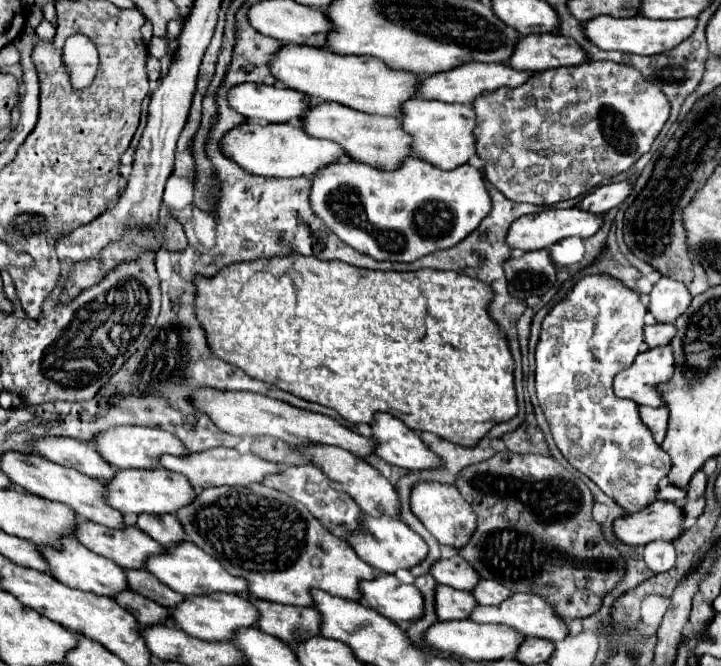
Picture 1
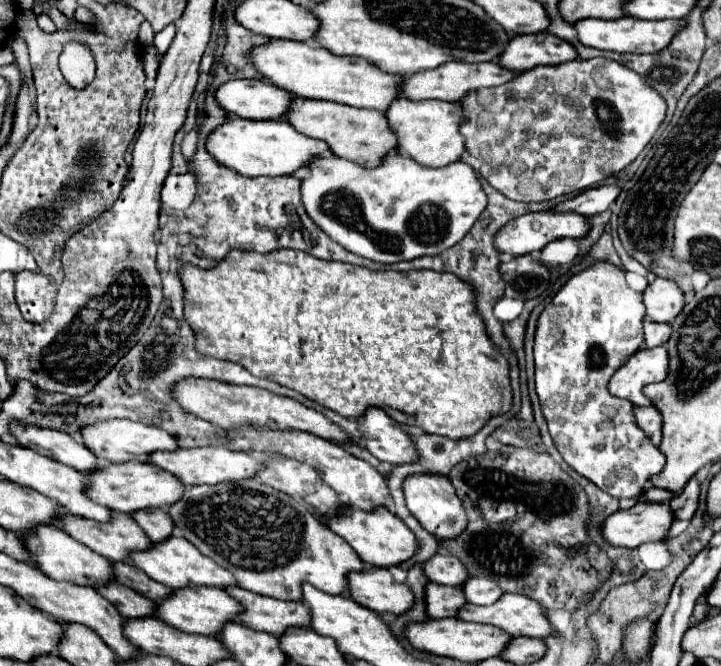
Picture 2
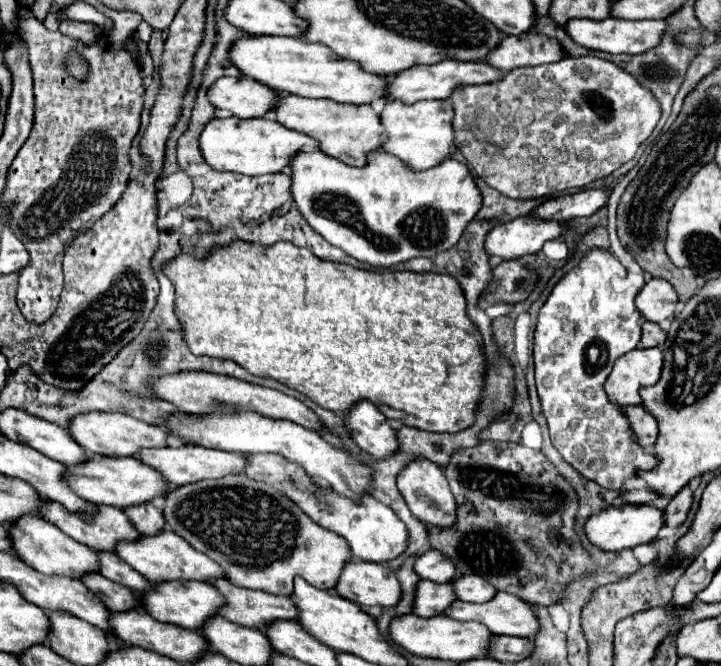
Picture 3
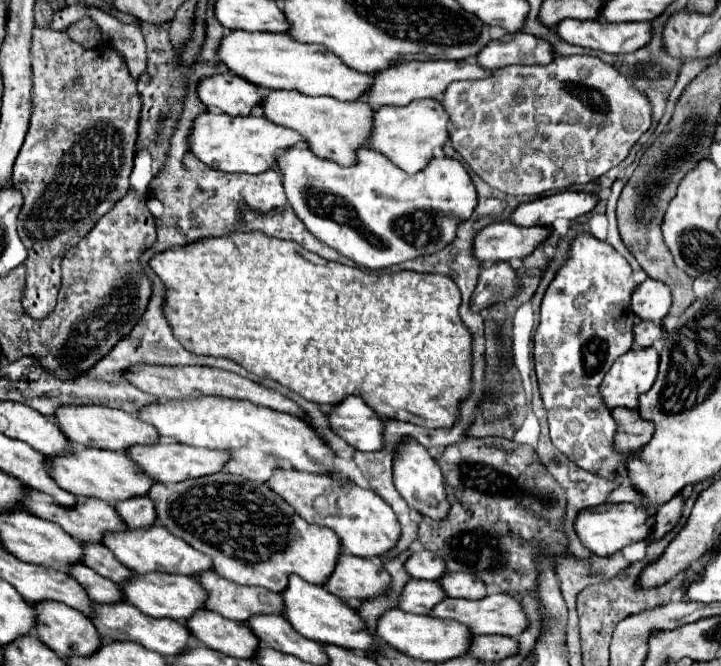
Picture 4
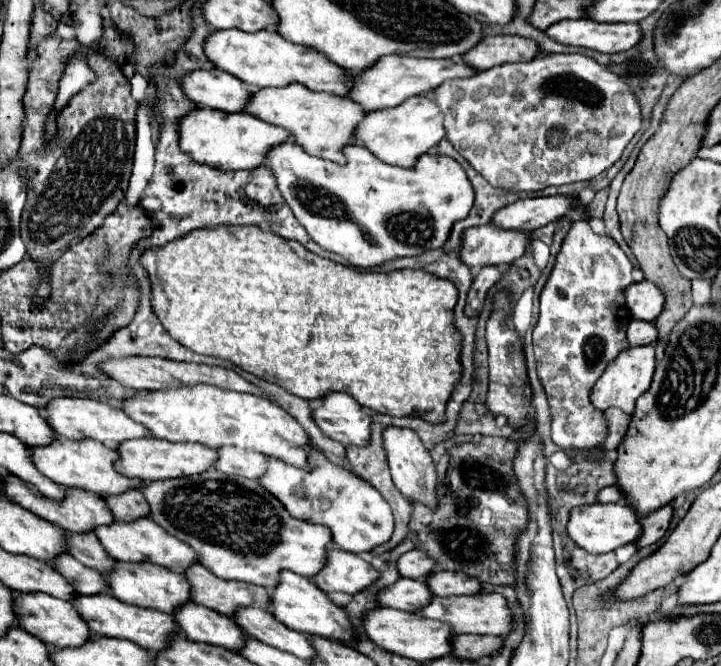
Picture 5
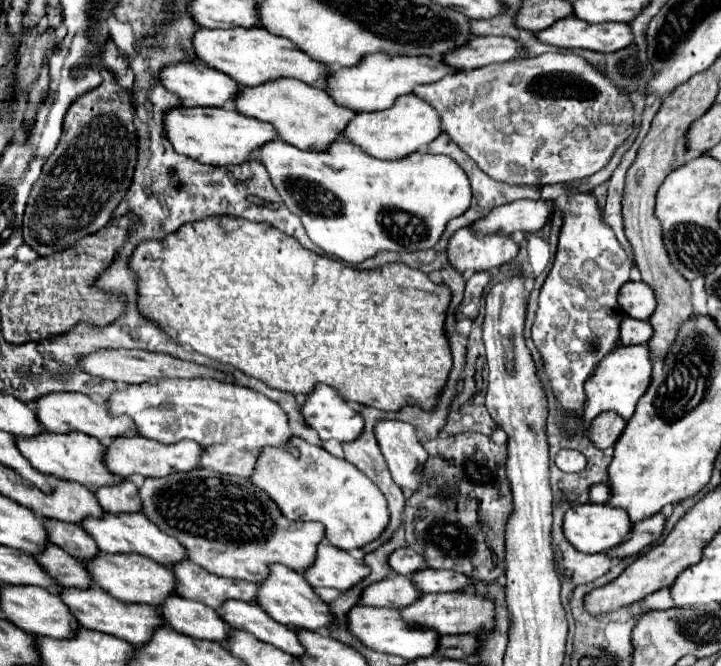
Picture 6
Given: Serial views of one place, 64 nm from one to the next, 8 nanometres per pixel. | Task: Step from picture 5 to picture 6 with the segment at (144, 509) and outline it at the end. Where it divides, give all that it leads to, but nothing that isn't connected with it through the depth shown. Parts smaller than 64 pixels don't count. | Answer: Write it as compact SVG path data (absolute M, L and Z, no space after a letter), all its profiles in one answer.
M128 478L112 486L100 486L94 494L106 512L140 512L138 488Z

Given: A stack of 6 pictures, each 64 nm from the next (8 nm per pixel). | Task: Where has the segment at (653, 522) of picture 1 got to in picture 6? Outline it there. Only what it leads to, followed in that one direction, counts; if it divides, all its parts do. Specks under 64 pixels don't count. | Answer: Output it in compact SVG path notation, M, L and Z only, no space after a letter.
M576 504L572 506L566 516L564 516L564 536L566 540L580 552L586 554L596 554L596 552L606 552L614 546L618 546L630 532L632 524L628 520L628 514L620 508L610 508L606 504Z

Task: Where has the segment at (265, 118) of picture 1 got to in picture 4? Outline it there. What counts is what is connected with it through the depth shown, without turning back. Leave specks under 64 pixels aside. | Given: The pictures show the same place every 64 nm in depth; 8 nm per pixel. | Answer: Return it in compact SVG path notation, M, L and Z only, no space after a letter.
M232 72L200 78L196 94L210 112L224 112L230 116L248 116L264 98L258 86L244 82Z

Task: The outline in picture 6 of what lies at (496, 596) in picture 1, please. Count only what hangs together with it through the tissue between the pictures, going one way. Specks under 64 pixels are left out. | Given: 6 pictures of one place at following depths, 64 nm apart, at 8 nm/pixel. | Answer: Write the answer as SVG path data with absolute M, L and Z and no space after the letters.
M434 568L416 570L410 576L410 580L416 586L416 590L420 590L420 592L454 592L454 590L460 590L462 586L470 584L470 580L460 572L434 570Z

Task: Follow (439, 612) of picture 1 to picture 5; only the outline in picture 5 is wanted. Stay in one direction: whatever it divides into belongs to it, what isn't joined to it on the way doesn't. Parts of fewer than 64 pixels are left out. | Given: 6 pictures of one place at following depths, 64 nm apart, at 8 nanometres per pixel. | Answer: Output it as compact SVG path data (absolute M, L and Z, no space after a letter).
M398 578L394 584L376 594L378 606L390 606L406 612L422 608L428 598L432 598L432 594L428 592L428 588L424 588L424 582L414 578Z

